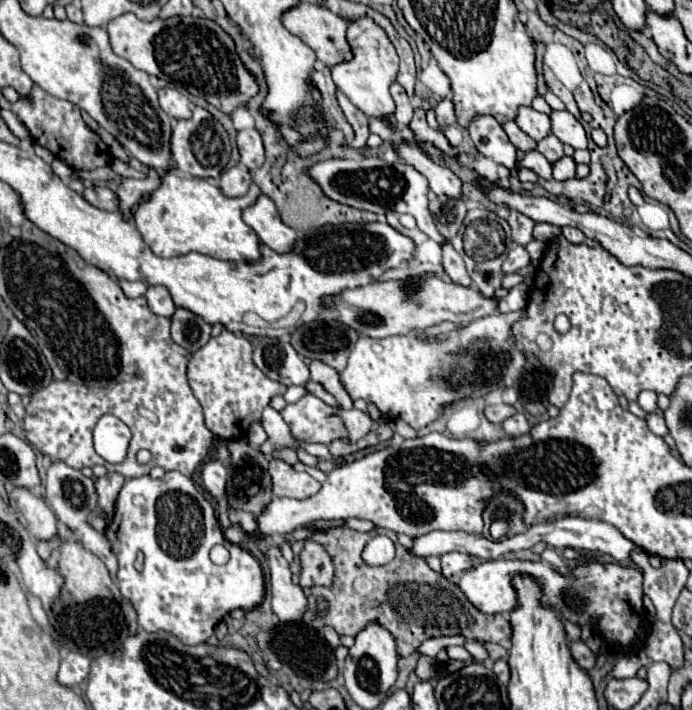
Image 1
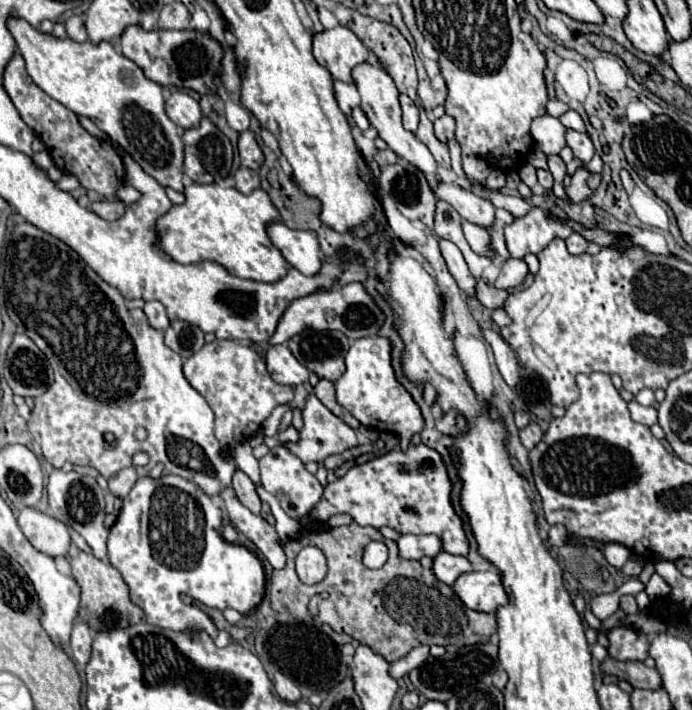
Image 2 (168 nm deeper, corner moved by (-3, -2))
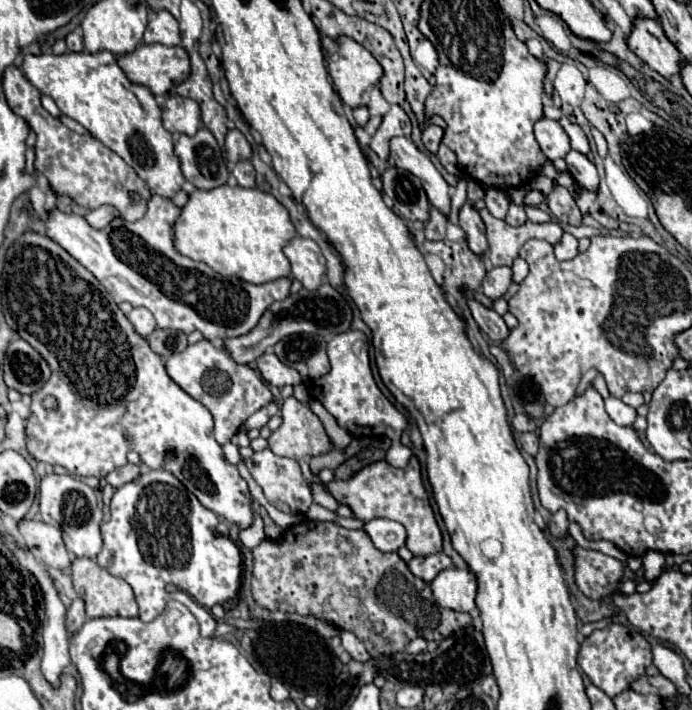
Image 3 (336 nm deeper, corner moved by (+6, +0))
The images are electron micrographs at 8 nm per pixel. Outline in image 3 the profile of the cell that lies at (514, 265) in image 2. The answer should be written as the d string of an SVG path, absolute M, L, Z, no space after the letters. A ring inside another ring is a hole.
M506 265L492 267L482 281L482 291L488 299L498 299L506 293L510 283L512 283L512 269L510 267L506 267Z

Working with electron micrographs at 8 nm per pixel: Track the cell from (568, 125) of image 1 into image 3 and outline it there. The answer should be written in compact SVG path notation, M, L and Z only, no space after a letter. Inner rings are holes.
M570 149L566 155L566 163L568 163L568 171L570 175L586 189L596 191L598 189L598 171L594 167L594 163L588 161L586 155L582 155L576 149Z

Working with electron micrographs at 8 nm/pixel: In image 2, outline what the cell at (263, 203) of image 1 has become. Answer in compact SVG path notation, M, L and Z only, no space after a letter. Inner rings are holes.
M283 223L269 225L267 233L291 267L299 269L303 275L317 275L321 271L323 263L317 235L313 235L311 231L289 229Z

